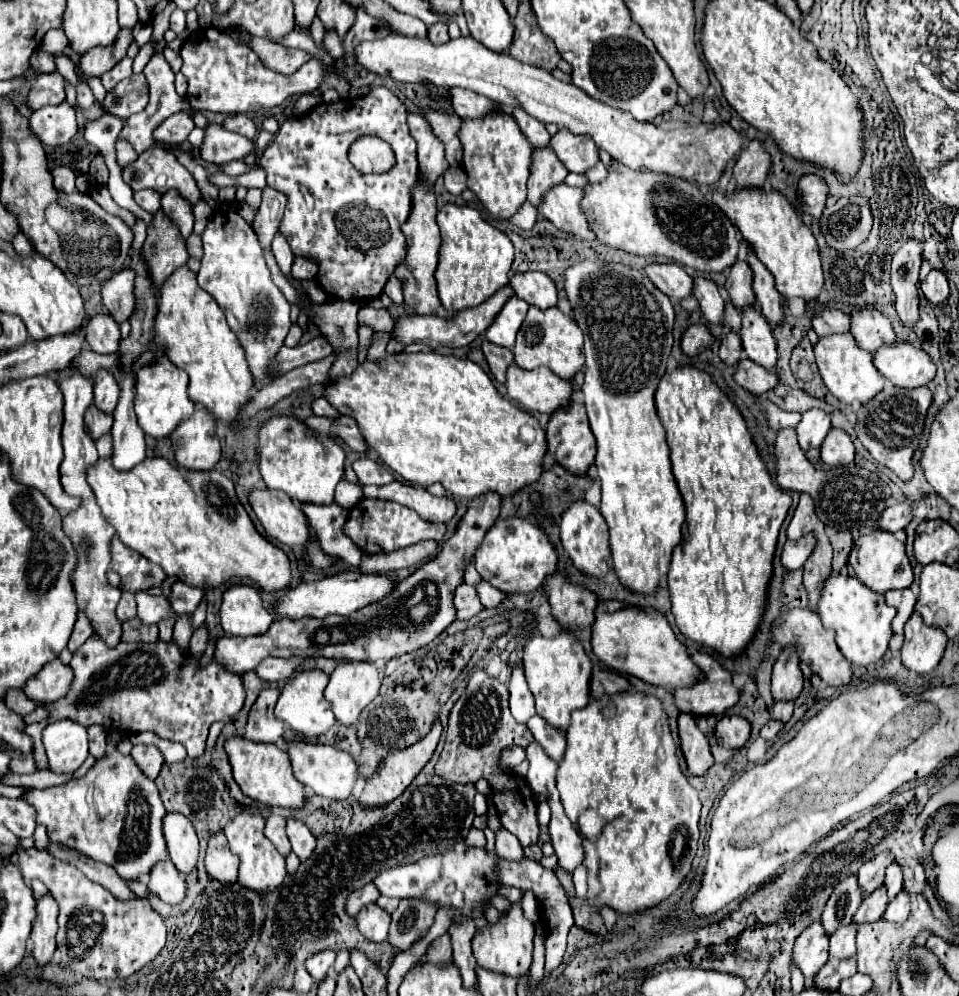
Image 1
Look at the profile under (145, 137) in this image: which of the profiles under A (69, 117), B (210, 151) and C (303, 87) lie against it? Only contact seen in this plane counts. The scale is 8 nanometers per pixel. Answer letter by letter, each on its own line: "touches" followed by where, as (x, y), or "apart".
A: apart
B: apart
C: touches (189, 102)

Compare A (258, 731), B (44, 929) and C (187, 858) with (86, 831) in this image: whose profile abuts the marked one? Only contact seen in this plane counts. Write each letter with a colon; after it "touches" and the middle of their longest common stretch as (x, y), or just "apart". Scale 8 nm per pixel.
A: apart
B: apart
C: touches (162, 835)

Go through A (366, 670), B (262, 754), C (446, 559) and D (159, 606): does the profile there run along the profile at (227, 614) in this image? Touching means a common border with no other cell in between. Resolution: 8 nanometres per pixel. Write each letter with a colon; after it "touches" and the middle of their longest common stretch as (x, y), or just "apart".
A: apart
B: apart
C: touches (251, 635)
D: apart

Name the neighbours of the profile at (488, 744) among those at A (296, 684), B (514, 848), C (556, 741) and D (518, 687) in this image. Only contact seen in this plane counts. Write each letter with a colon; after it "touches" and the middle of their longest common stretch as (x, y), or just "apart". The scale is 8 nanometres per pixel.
A: apart
B: touches (513, 835)
C: touches (530, 731)
D: touches (509, 708)

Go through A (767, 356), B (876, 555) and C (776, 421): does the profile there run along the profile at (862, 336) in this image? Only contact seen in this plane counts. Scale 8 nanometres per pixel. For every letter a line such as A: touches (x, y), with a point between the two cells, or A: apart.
A: apart
B: apart
C: apart

